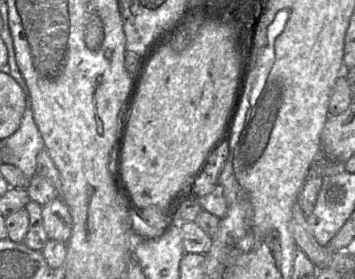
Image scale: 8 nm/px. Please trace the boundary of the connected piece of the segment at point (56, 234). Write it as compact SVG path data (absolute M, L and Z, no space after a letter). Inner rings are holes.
M56 197L42 206L42 219L49 239L68 242L73 221L69 208L61 198Z

